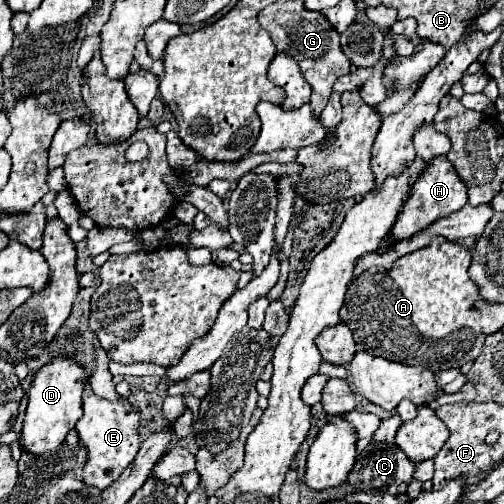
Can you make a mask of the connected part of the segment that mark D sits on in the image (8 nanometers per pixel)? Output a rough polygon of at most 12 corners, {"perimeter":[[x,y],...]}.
{"perimeter":[[59,356],[33,378],[21,446],[55,450],[81,418],[83,370]]}

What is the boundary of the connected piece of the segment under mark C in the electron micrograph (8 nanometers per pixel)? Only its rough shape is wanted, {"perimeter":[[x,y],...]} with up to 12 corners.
{"perimeter":[[369,444],[349,472],[365,494],[405,494],[415,464],[397,444]]}

